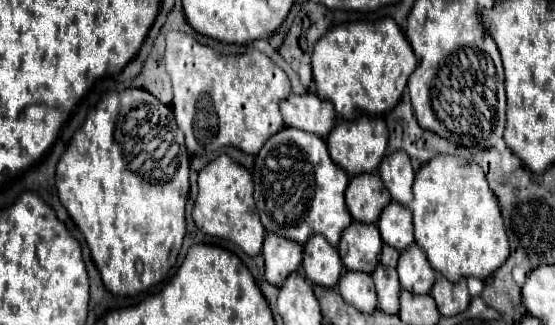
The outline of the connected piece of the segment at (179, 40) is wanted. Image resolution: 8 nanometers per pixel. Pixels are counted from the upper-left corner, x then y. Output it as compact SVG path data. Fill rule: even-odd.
M169 32L167 34L167 50L165 50L165 64L171 74L173 82L173 114L177 126L185 134L185 144L189 154L209 156L223 146L235 146L245 154L257 154L263 142L275 134L277 130L285 128L285 122L279 112L279 102L291 94L291 84L287 74L265 54L259 50L247 50L241 56L225 56L217 54L213 48L195 42L185 32Z

